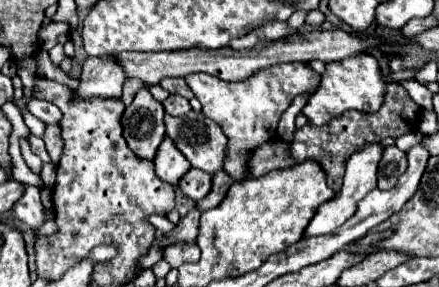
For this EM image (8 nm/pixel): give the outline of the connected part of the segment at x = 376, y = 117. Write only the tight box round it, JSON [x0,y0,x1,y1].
[289,84,419,192]

